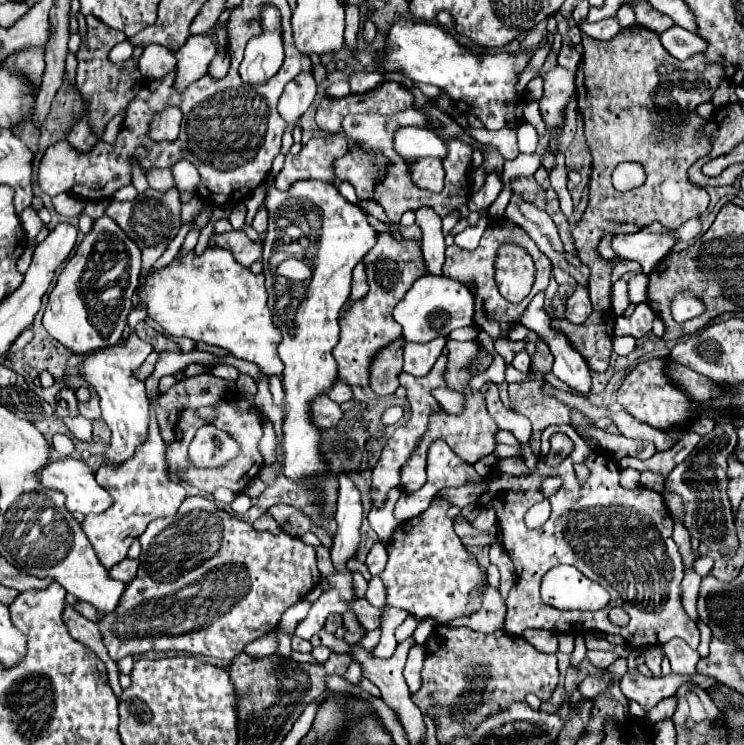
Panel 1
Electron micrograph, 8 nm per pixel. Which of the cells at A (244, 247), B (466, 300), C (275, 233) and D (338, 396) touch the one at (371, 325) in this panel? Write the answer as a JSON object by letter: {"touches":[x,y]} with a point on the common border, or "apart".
{"A":"apart","B":{"touches":[398,302]},"C":{"touches":[336,344]},"D":{"touches":[345,382]}}

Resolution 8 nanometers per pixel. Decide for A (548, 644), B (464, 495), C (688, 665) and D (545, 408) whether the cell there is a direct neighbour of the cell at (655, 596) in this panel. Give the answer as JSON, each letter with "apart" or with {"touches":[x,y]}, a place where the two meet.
{"A":{"touches":[539,628]},"B":{"touches":[482,494]},"C":{"touches":[683,640]},"D":{"touches":[542,434]}}

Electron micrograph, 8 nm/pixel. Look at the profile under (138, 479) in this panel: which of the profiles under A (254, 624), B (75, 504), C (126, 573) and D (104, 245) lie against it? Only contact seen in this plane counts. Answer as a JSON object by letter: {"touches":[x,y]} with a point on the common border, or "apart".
{"A":{"touches":[162,517]},"B":{"touches":[106,491]},"C":{"touches":[117,563]},"D":"apart"}

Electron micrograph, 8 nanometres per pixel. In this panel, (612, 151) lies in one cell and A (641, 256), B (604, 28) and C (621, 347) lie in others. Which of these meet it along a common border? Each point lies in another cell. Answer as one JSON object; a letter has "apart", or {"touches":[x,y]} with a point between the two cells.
{"A":{"touches":[629,233]},"B":{"touches":[599,39]},"C":{"touches":[611,344]}}

